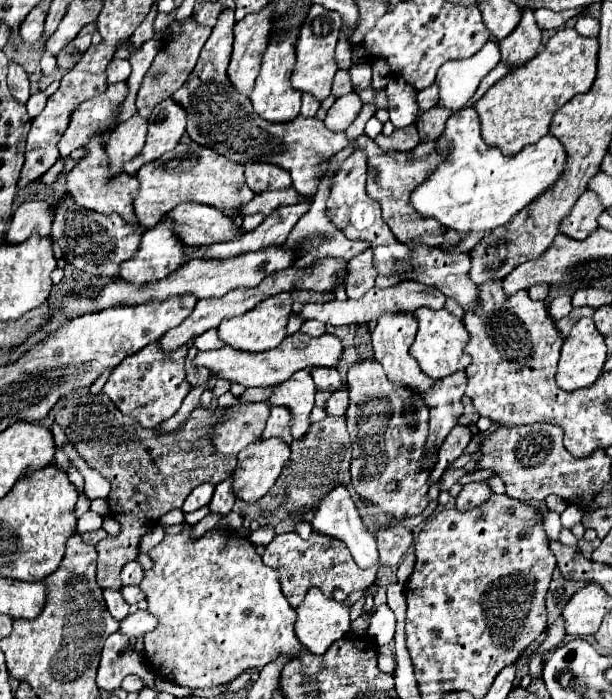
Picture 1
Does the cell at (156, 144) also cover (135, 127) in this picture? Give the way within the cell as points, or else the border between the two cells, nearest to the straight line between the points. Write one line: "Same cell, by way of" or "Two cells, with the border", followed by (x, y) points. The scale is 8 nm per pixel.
Two cells, with the border (124, 172), (127, 163), (136, 159), (145, 146), (148, 118)

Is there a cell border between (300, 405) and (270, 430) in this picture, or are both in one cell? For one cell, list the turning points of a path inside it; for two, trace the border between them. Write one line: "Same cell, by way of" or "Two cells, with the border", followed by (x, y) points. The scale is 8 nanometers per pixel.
Two cells, with the border (270, 406), (285, 406), (290, 408), (291, 413), (293, 414), (291, 435), (293, 436), (294, 440)

